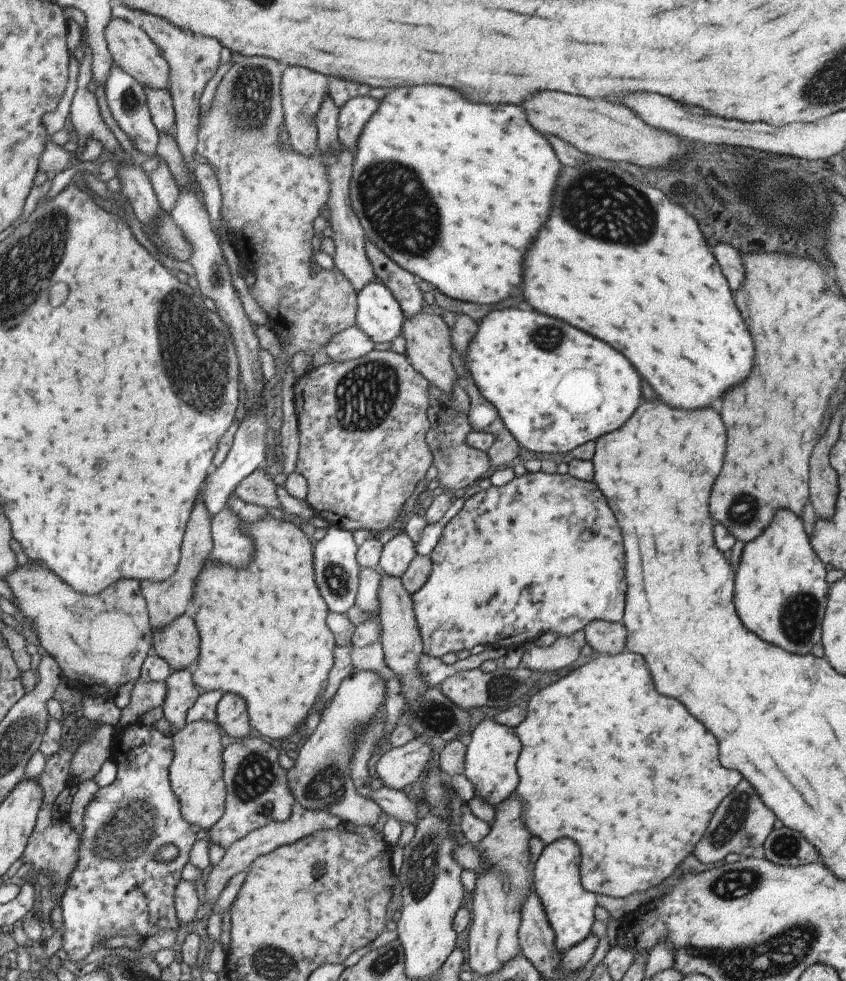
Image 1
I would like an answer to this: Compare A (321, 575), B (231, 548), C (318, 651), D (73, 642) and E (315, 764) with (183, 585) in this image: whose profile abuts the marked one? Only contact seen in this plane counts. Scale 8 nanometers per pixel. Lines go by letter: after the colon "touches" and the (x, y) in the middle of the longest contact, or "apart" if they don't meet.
A: apart
B: touches (210, 537)
C: touches (194, 579)
D: touches (145, 606)
E: apart

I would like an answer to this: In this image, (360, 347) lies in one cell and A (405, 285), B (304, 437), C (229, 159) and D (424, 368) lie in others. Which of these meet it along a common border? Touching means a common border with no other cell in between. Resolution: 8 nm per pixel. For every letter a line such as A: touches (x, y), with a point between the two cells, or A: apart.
A: apart
B: touches (354, 357)
C: touches (335, 334)
D: apart

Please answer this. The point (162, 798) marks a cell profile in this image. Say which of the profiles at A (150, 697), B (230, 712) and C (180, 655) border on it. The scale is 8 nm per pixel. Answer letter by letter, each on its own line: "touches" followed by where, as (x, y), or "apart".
A: touches (124, 725)
B: apart
C: apart

